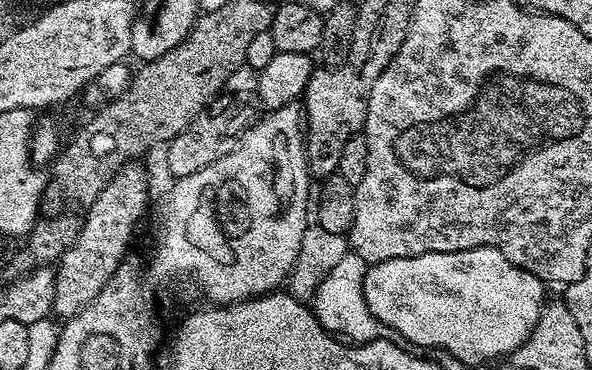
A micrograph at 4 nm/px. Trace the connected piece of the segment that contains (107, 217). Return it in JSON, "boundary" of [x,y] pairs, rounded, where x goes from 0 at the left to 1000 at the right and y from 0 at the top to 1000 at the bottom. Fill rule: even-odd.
{"boundary":[[[218,435],[189,465],[189,486],[166,522],[166,532],[149,557],[139,581],[139,630],[132,630],[132,651],[118,673],[108,678],[108,692],[93,719],[95,768],[91,770],[91,824],[88,851],[103,865],[123,862],[132,843],[145,835],[166,792],[193,749],[193,738],[211,708],[209,686],[216,678],[216,654],[230,624],[230,608],[250,559],[250,462],[242,451],[242,438]]]}

